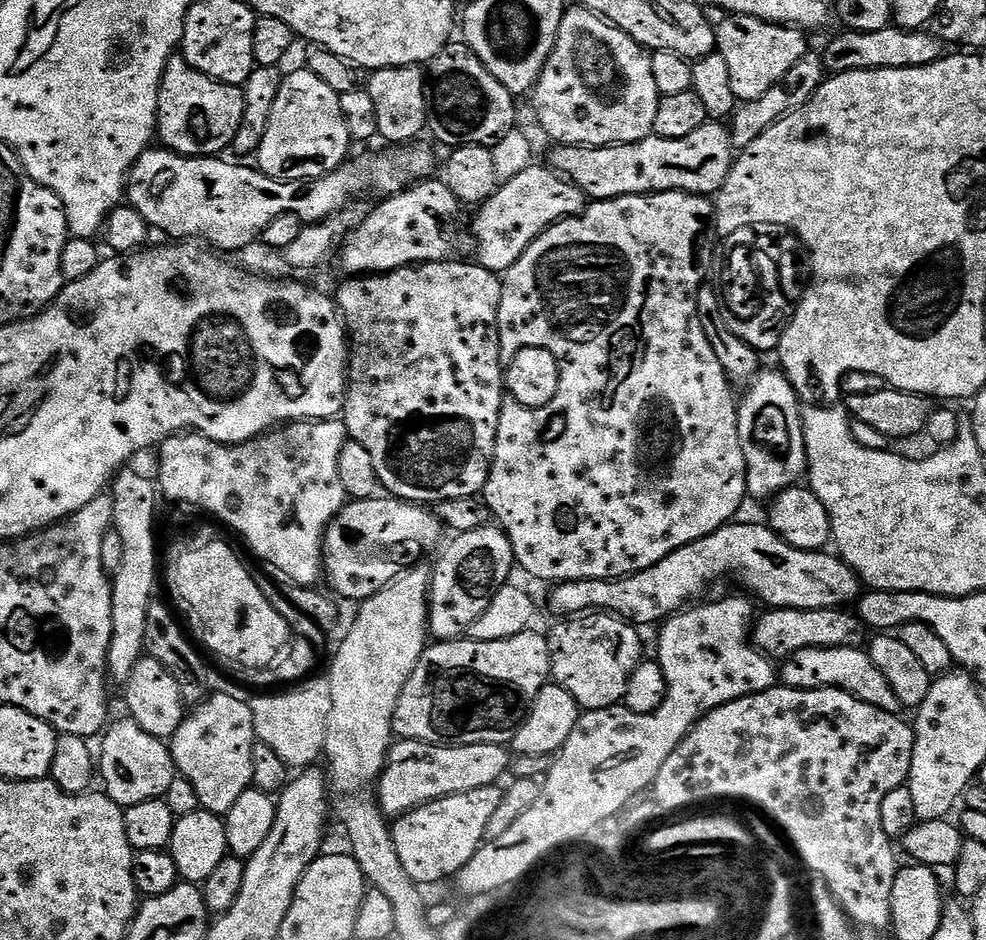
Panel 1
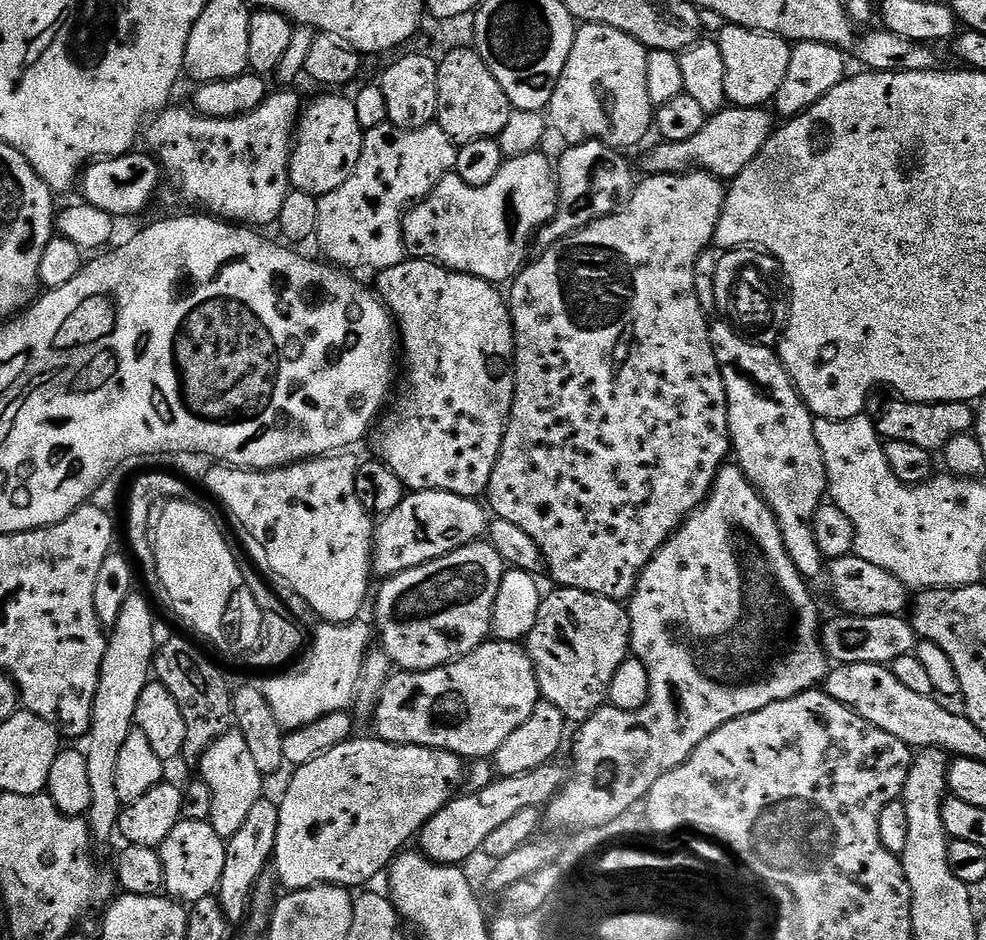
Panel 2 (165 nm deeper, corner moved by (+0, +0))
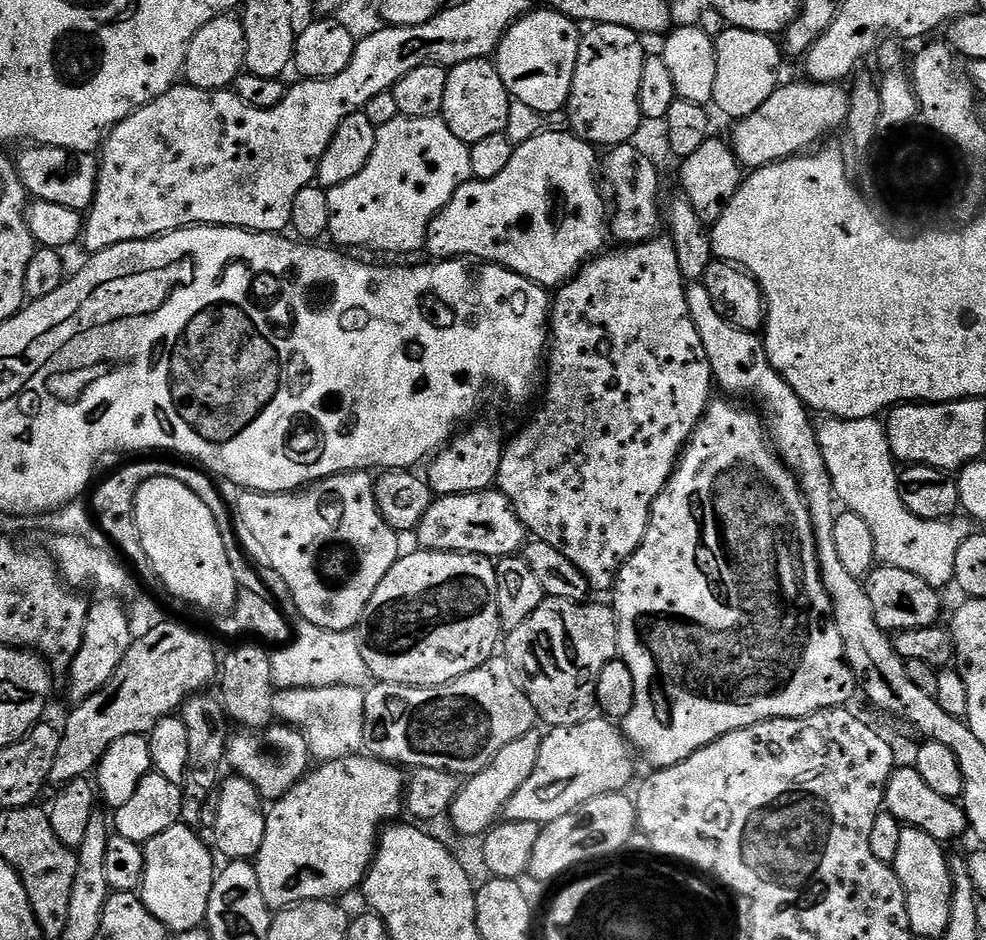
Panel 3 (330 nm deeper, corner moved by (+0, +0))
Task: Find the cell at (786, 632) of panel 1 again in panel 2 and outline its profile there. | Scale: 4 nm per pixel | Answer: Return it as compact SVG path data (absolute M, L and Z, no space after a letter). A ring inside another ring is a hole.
M836 614L832 621L820 629L820 644L829 661L837 664L882 664L891 666L898 658L913 655L916 651L918 637L912 628L911 619L903 615L862 618Z

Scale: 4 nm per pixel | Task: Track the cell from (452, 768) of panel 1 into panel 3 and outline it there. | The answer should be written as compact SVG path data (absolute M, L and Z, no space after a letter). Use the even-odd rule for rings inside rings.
M361 754L326 760L316 767L281 800L271 801L266 812L266 838L262 838L262 850L258 850L254 865L262 896L272 910L291 908L304 900L335 901L340 898L336 896L344 896L355 888L357 891L372 866L372 859L376 857L382 829L399 821L405 811L406 776L397 765Z

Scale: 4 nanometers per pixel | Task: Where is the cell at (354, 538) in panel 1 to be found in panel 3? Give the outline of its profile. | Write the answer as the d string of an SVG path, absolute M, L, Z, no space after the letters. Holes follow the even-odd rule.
M499 490L471 492L465 496L442 496L433 499L432 505L426 510L420 525L416 527L414 539L421 549L429 552L463 552L469 556L485 558L503 558L519 553L526 544L524 523L512 508L512 503Z

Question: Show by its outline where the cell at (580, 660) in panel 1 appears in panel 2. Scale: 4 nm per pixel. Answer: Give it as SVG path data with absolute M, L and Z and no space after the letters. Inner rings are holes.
M559 586L553 589L549 596L547 593L540 601L538 622L534 622L534 630L530 630L526 637L526 651L536 671L541 697L547 703L558 706L565 721L583 722L605 707L610 690L610 678L614 678L614 670L618 670L618 666L622 666L622 662L629 659L632 631L628 613L625 605L619 600L590 594L586 590Z

